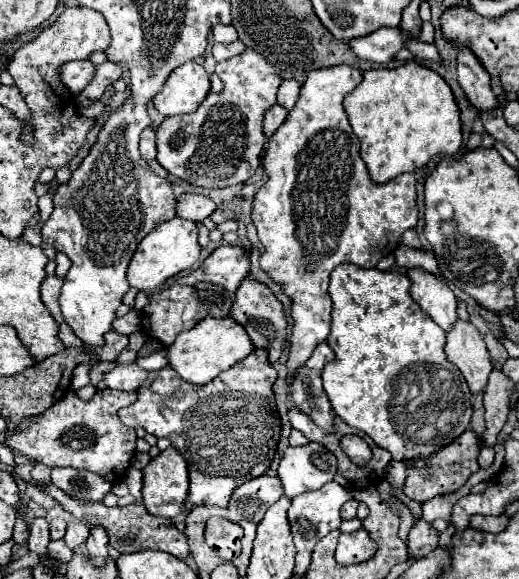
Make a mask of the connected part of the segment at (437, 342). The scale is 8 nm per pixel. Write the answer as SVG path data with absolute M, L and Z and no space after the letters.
M340 265L332 271L330 275L330 297L332 297L332 331L328 335L328 345L332 345L336 357L334 361L330 361L324 369L322 369L322 379L324 379L324 391L328 393L328 399L332 403L332 409L336 411L336 415L346 421L350 427L364 431L368 437L374 439L374 443L386 451L392 453L394 461L412 461L418 455L432 455L436 451L440 451L442 447L446 447L448 443L452 443L454 439L458 439L468 427L470 427L470 417L472 417L472 391L468 389L468 383L464 381L462 373L456 369L456 365L452 365L446 359L444 353L444 343L446 343L446 333L420 309L420 305L416 305L416 301L410 297L410 279L406 273L400 271L378 271L378 269L360 269L356 265Z

